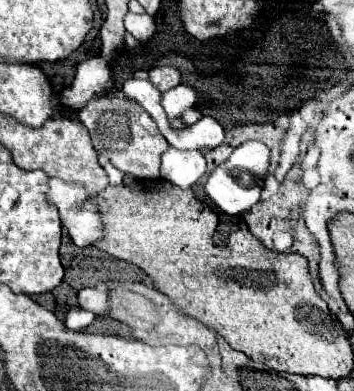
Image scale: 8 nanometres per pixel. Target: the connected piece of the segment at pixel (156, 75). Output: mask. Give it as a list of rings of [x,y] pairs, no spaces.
[[[160,66],[160,68],[150,70],[148,80],[154,84],[154,88],[158,88],[160,92],[166,92],[166,90],[180,84],[180,72],[172,66]]]

